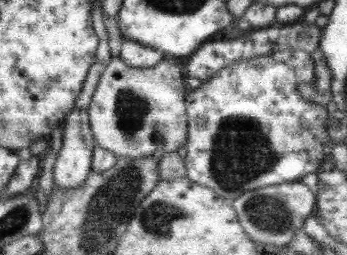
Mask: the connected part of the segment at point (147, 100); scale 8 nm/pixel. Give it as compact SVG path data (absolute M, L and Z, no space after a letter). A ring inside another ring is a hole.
M111 57L92 95L88 108L95 145L112 151L117 158L163 156L185 147L188 138L186 95L189 90L182 65L162 59L150 69L128 67L122 58Z

